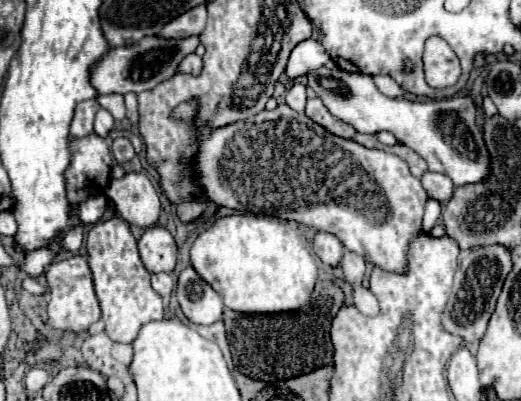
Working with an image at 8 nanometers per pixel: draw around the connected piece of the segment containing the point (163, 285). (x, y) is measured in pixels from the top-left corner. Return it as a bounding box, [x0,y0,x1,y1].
[152,273,174,295]

